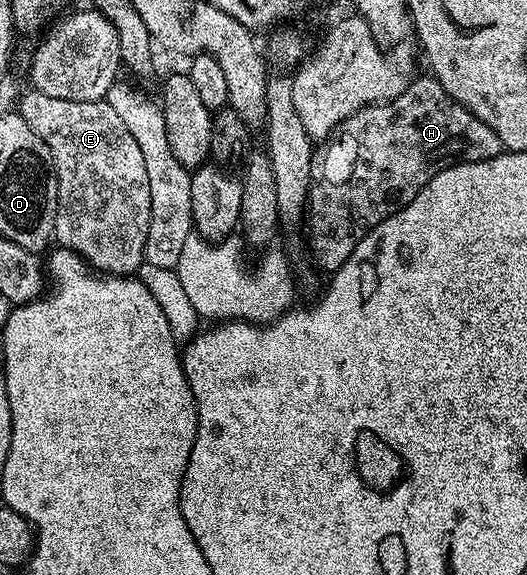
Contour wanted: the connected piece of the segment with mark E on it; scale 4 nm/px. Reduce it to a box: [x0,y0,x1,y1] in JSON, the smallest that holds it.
[17,89,149,277]

